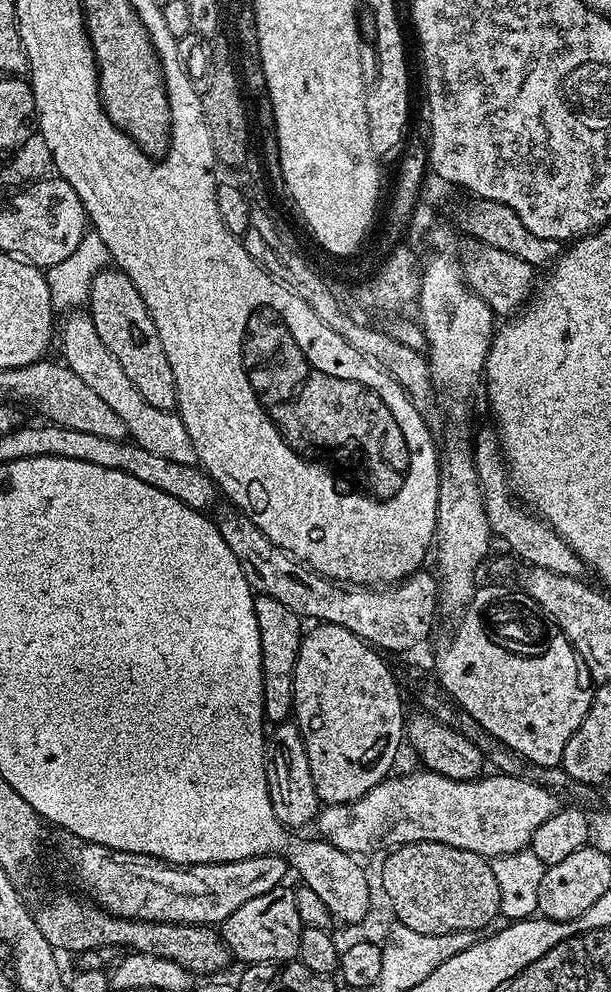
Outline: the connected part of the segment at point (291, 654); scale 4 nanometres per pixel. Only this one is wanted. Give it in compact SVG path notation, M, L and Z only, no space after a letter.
M256 596L254 602L254 618L258 618L258 634L262 644L262 706L264 718L269 725L283 724L293 715L292 703L294 702L294 666L298 660L300 637L302 635L301 617L294 614L294 610L286 610L282 602L269 596Z

